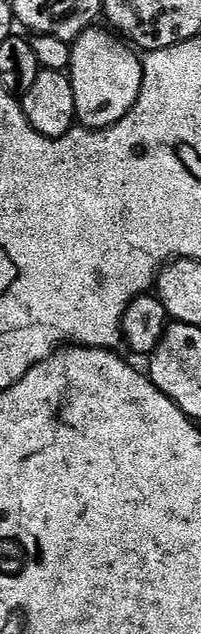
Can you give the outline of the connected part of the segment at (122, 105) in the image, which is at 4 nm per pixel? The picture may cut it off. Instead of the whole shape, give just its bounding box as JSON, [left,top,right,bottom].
[68,25,142,129]

